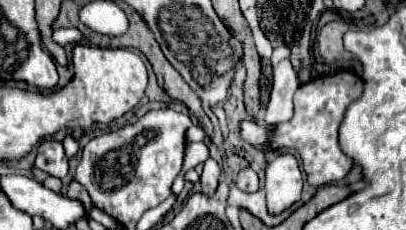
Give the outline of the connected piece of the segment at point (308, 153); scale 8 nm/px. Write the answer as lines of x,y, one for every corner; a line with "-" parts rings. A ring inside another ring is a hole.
338,72
332,76
316,78
308,84
302,84
294,94
294,116
288,122
276,124
272,128
260,126
254,120
240,120
242,138
252,144
256,150
294,150
300,154
302,168
308,176
310,186
328,186
332,182
344,180
352,170
354,162
338,146
338,126
344,118
344,112
350,102
362,96
362,78
354,72

